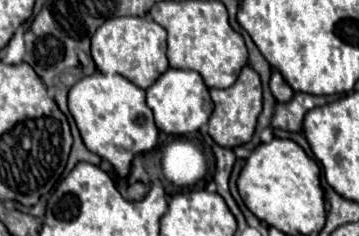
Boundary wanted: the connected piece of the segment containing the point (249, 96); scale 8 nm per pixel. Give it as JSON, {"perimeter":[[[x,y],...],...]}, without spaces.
{"perimeter":[[[245,66],[233,86],[213,88],[211,98],[215,102],[215,110],[209,118],[211,138],[219,146],[225,146],[225,148],[235,148],[235,146],[247,144],[255,132],[255,124],[257,124],[257,118],[259,118],[261,106],[263,106],[263,88],[261,88],[259,74],[251,66]]]}

